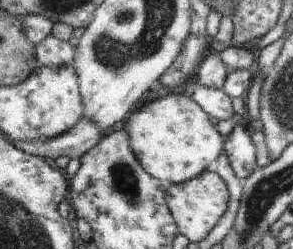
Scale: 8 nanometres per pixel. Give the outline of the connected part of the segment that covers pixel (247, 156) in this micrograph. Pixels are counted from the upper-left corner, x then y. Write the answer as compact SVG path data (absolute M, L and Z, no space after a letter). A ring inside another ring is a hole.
M245 121L238 123L229 137L226 138L225 154L229 158L235 175L241 182L249 179L260 169L257 161L257 150Z

